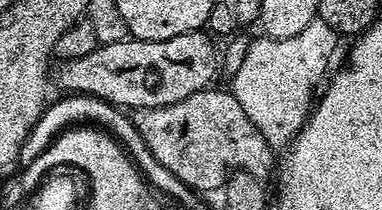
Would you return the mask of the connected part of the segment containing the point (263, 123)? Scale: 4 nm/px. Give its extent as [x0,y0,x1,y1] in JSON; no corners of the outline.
[229,18,335,149]

